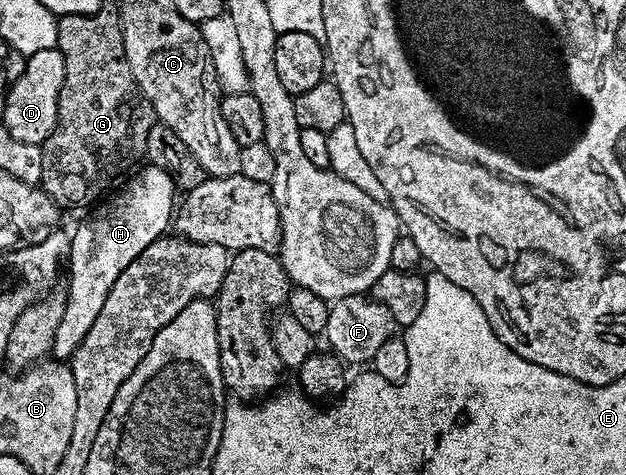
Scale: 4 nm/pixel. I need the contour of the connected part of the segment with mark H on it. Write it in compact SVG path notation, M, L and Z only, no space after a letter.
M151 164L145 167L145 170L137 169L131 175L133 178L109 202L101 201L95 207L97 210L76 231L71 231L71 249L66 255L68 299L66 312L62 312L62 324L58 324L58 332L54 332L53 359L71 359L86 332L90 332L94 320L98 320L98 312L102 312L102 304L106 304L114 280L118 280L123 270L130 268L132 261L146 247L154 244L157 238L165 237L173 225L177 188L162 168Z

